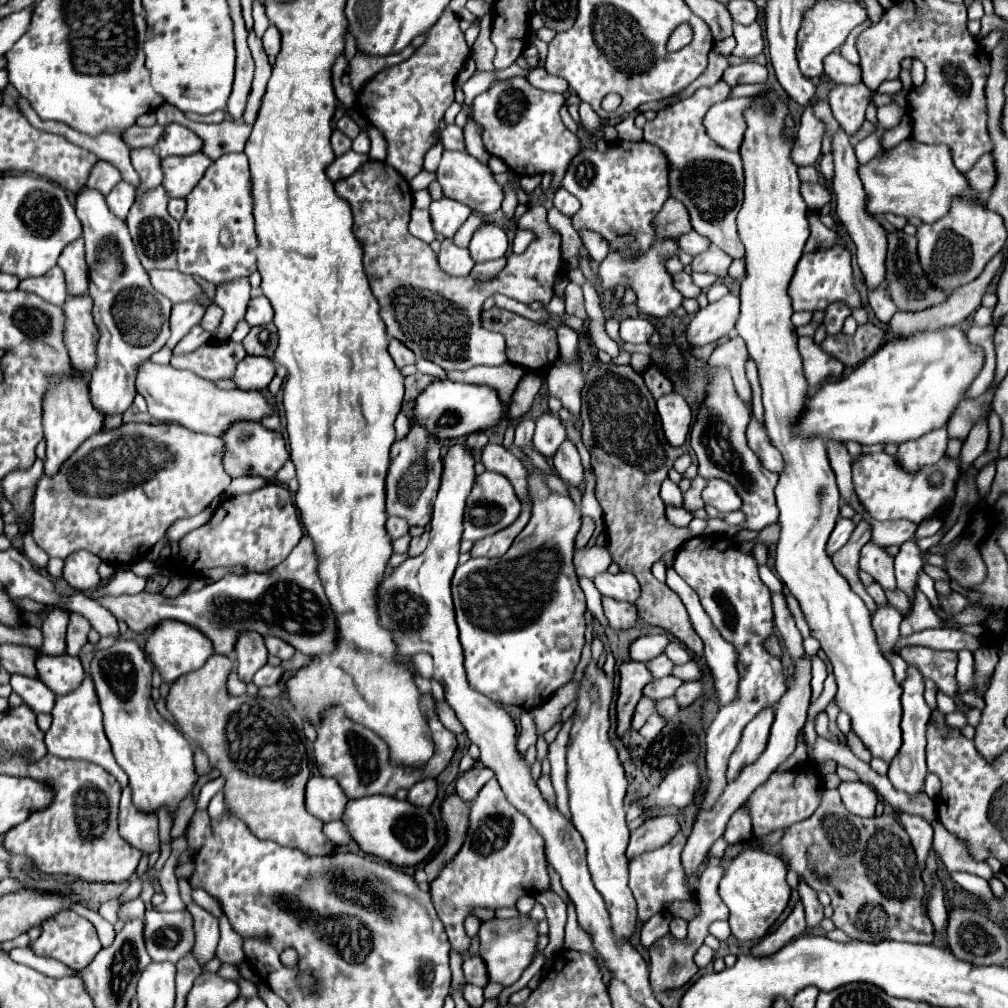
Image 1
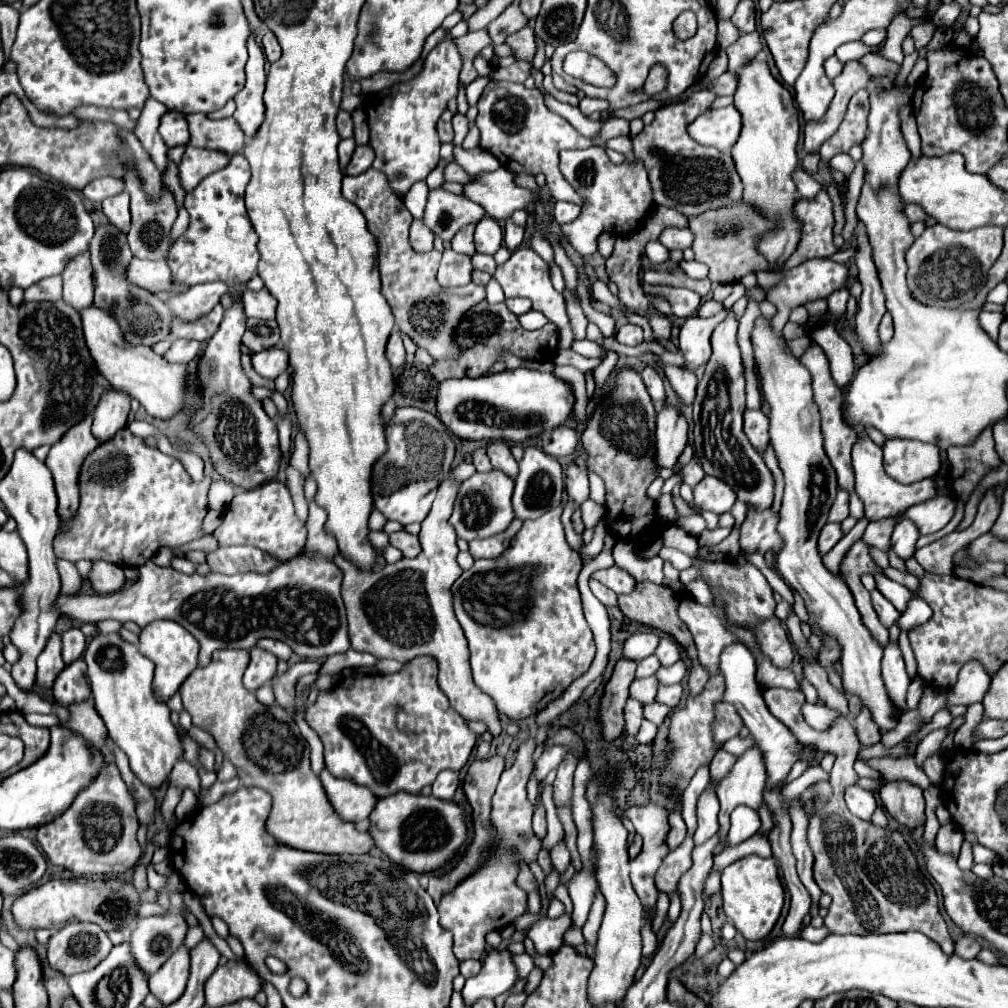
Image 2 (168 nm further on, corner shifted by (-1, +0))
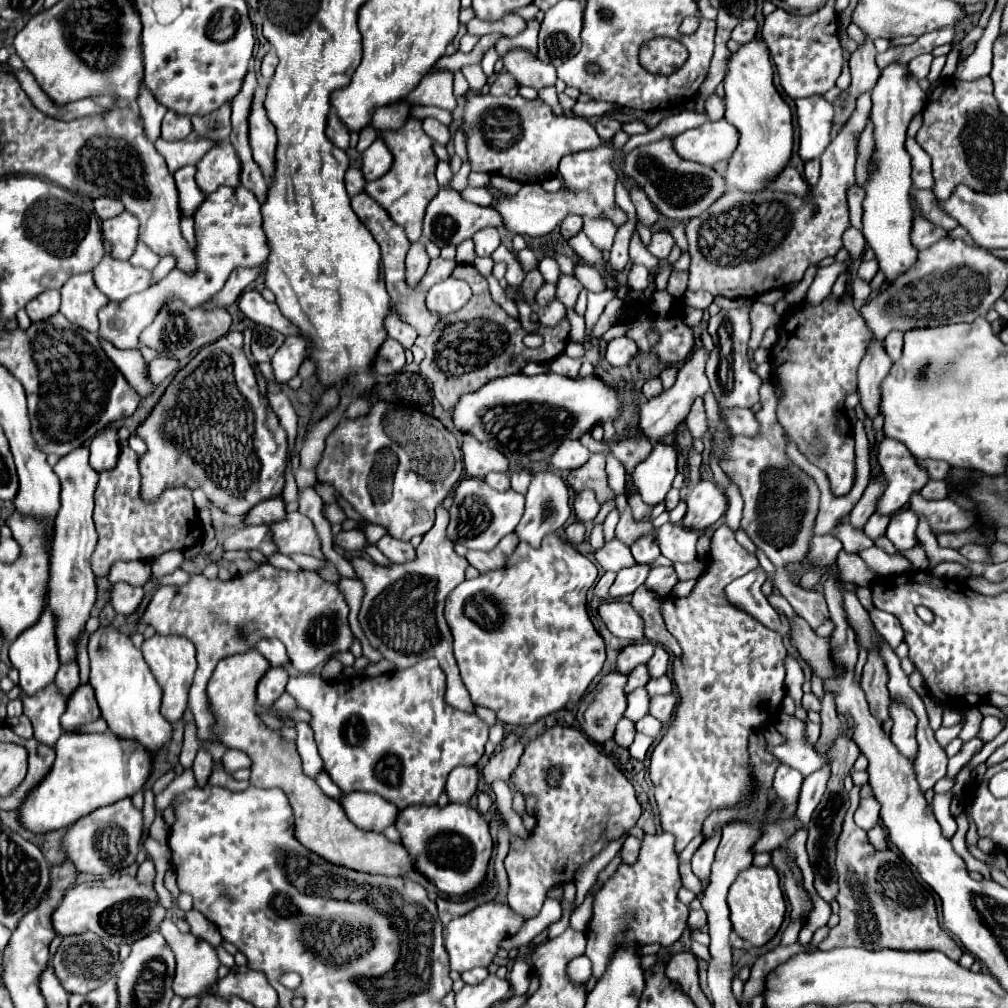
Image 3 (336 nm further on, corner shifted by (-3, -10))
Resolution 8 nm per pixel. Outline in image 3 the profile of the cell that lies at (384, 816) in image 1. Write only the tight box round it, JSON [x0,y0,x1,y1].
[396,804,492,894]

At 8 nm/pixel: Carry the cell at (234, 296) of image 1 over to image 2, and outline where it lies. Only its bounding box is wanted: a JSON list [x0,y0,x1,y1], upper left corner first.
[188,302,282,490]

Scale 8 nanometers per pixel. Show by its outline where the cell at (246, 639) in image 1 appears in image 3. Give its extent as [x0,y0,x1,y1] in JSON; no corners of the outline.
[256,668,288,706]

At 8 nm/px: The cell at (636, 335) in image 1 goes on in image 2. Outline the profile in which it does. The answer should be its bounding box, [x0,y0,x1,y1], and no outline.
[616,324,642,346]

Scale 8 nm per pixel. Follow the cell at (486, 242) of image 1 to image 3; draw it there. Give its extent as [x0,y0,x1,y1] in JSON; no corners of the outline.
[474,228,500,256]

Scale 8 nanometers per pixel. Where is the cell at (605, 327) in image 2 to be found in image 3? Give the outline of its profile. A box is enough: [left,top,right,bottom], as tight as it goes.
[552,252,575,276]

